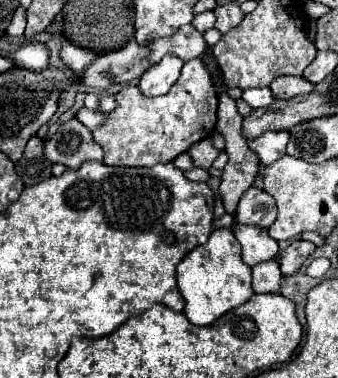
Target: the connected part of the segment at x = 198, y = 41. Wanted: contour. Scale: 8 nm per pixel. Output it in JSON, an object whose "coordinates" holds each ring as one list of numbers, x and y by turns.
{"coordinates":[[185,24,185,28,179,28,175,36,171,38,157,38,151,46,151,64,157,64,165,54,175,54,181,60,199,58,207,48,207,42,201,32,195,30,193,24]]}

